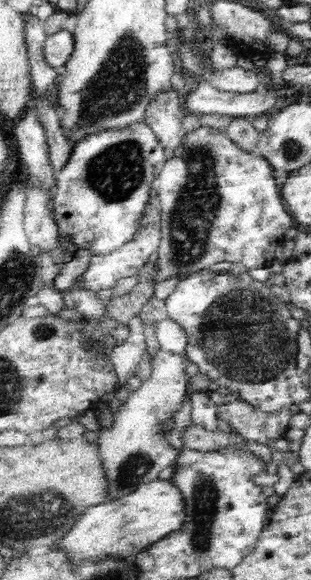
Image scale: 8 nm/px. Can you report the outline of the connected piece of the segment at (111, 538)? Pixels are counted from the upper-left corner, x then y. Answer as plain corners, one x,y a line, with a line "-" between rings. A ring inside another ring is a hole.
159,478
159,480
139,484
133,492
126,493
125,496
119,496
113,500
107,500
103,504
87,508
83,512
81,520
77,520
73,529
56,544
67,549
77,559
98,559
105,555
128,557
144,552
153,544
164,540
169,534
179,532
185,524
185,519
187,519
186,503
179,484
172,478
163,478
163,480

